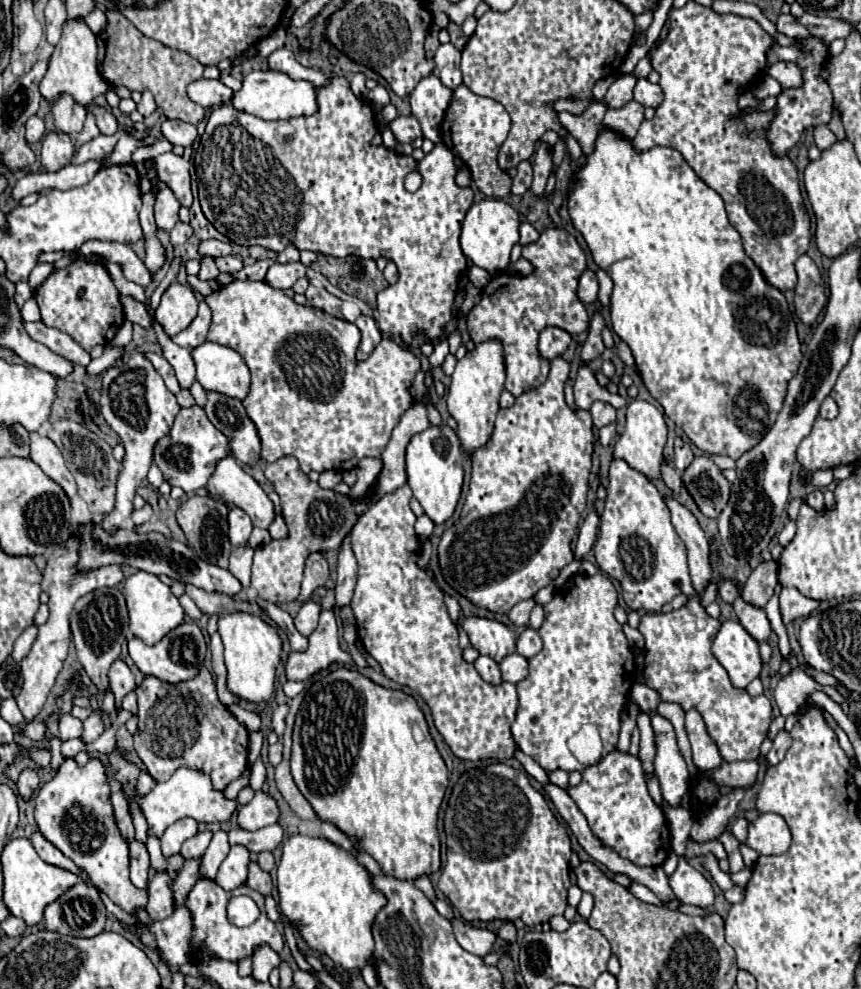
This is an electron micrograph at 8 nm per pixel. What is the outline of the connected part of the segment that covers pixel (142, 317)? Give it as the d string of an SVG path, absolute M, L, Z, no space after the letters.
M121 296L123 298L123 310L127 314L127 320L131 320L133 324L143 326L145 330L151 328L151 316L147 312L147 308L135 300L131 300L129 296Z

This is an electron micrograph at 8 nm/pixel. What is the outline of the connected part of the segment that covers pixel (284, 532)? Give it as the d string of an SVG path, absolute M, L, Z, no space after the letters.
M277 514L275 522L269 526L269 534L271 534L271 538L273 538L273 540L281 540L281 538L287 538L287 536L289 536L287 524L285 524L285 520L283 520L283 516L281 516L281 514Z

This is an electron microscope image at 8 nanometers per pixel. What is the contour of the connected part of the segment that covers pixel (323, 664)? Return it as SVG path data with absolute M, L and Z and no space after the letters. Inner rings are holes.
M325 610L319 616L319 626L309 636L309 646L303 652L291 652L285 662L285 678L303 682L319 670L325 670L329 664L353 664L351 656L341 650L337 640L337 622L335 612Z

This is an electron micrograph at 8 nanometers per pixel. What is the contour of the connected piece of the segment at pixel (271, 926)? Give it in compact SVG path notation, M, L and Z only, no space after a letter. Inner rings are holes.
M199 880L189 898L187 898L187 906L193 914L193 940L191 940L191 948L193 948L193 954L197 954L197 950L205 950L207 954L215 956L215 958L223 958L223 960L231 960L231 962L237 962L241 958L245 958L247 954L253 954L253 950L259 946L259 944L269 944L275 952L281 952L283 948L283 934L277 930L275 922L271 922L265 914L265 902L263 902L263 896L255 890L251 890L249 886L239 886L235 888L233 892L225 892L221 886L215 886L213 880ZM239 894L245 894L245 896L251 896L259 910L261 910L261 916L257 918L257 922L253 922L251 926L247 928L237 928L233 926L229 920L227 920L227 900L231 896L239 896Z

